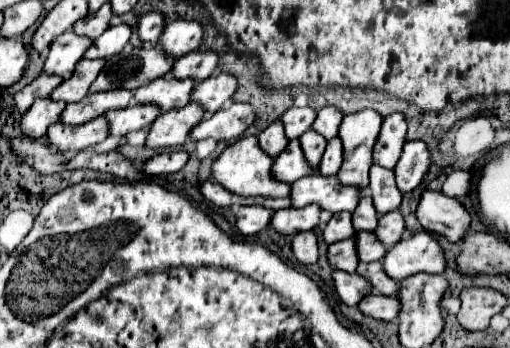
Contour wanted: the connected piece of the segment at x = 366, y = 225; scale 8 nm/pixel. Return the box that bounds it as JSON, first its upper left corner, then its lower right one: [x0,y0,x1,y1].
[352,195,378,231]

